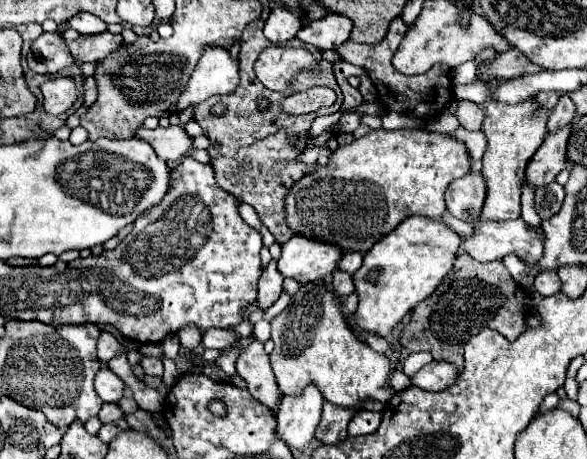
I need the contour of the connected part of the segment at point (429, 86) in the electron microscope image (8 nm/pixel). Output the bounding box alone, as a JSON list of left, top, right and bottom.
[335,17,451,123]

